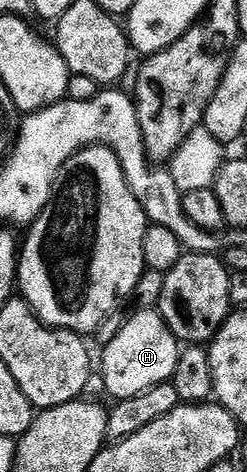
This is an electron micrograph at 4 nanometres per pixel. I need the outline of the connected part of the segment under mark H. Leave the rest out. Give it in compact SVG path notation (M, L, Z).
M142 310L135 316L125 317L121 330L102 349L102 384L106 392L114 396L115 401L127 400L147 392L152 386L173 381L176 362L180 351L180 342L172 334L172 330L164 322L157 310Z

